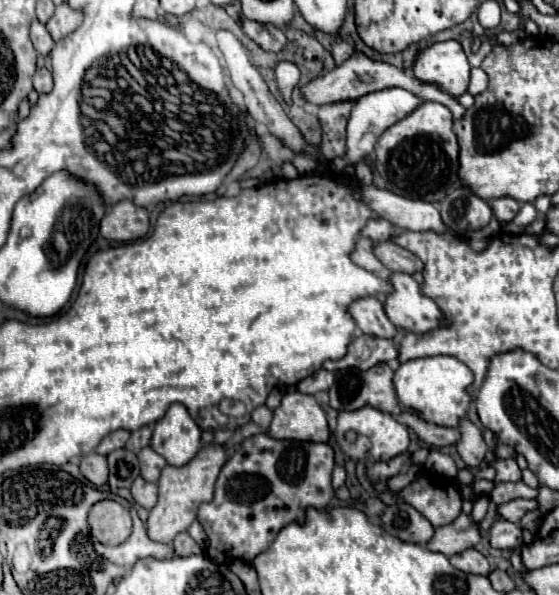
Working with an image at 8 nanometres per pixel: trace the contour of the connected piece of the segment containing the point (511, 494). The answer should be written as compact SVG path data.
M518 481L518 483L496 483L494 489L490 491L490 501L500 505L500 503L506 503L506 501L512 501L516 497L522 497L522 499L534 499L538 493L538 489L532 489L528 487L526 483Z

